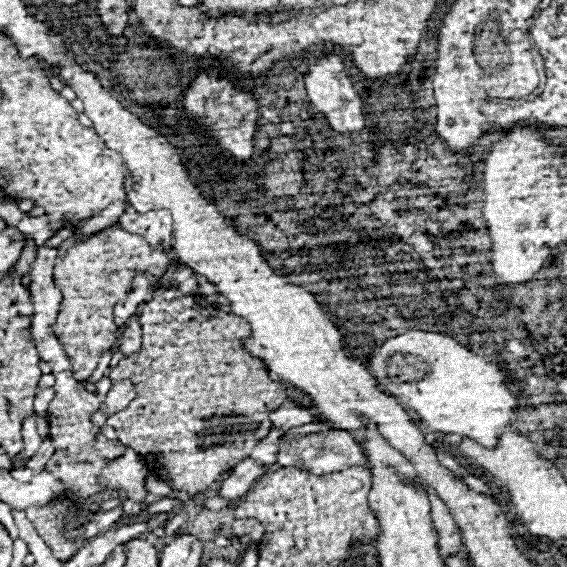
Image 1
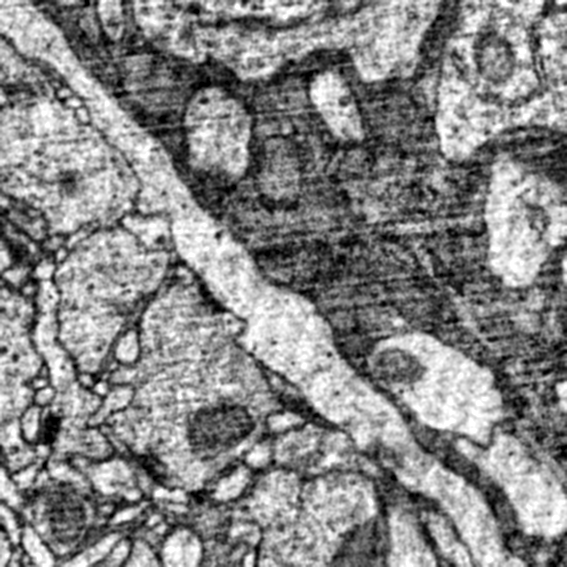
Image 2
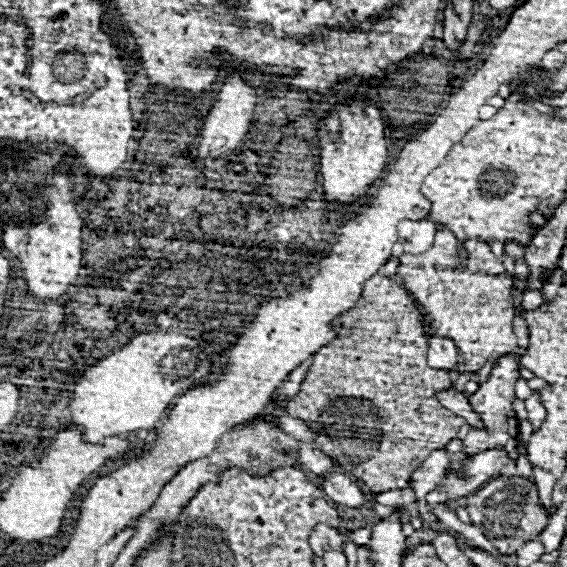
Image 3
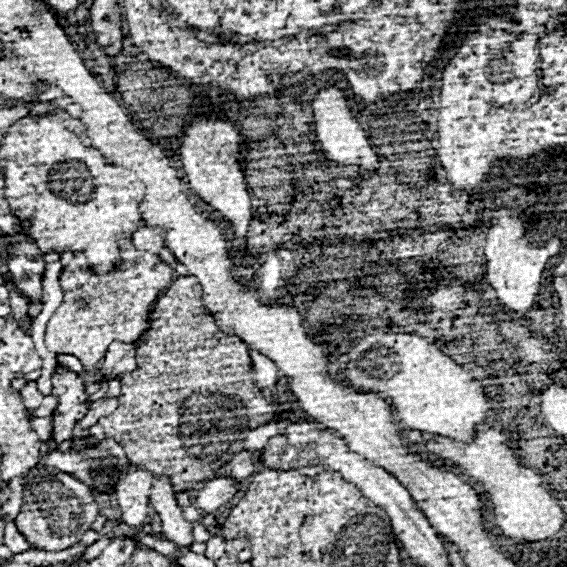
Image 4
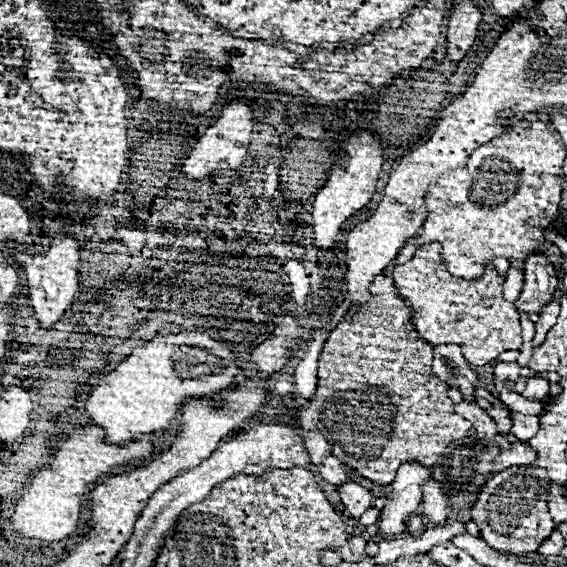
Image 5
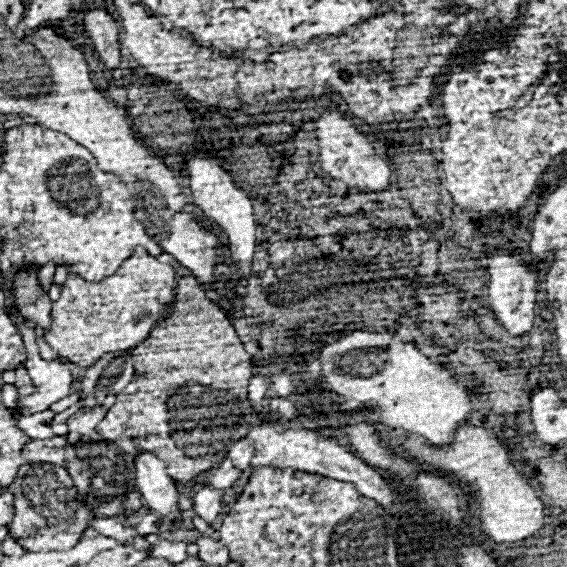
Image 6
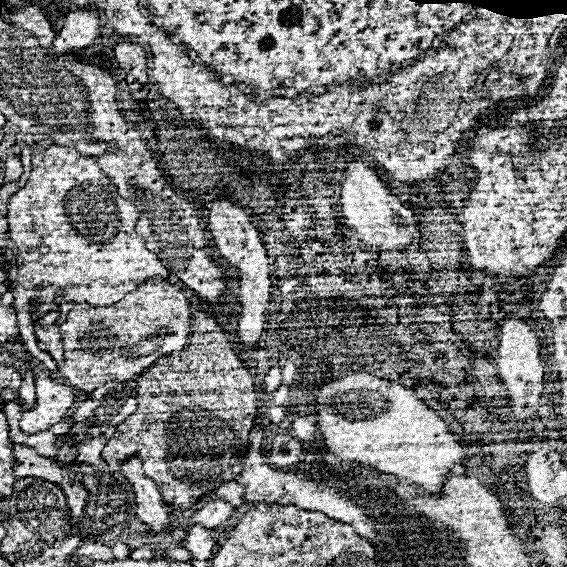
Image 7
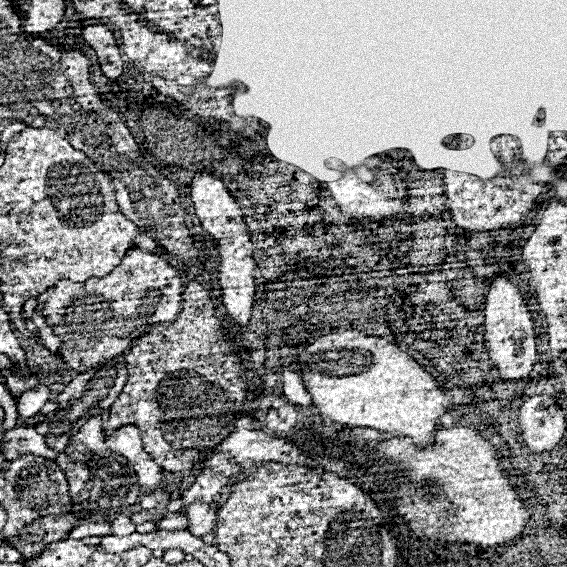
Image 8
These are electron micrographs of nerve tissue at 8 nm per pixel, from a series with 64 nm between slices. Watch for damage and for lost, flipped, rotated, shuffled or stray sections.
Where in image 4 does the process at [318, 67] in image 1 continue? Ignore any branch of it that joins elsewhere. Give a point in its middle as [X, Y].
[344, 140]

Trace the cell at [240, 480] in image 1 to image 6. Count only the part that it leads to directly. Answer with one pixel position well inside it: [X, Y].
[207, 502]

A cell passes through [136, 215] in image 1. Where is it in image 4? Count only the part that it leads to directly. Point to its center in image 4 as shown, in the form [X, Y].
[148, 238]

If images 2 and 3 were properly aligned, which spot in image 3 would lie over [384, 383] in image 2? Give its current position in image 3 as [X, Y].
[182, 383]

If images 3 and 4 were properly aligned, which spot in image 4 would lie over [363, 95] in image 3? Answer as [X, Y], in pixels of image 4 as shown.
[203, 95]

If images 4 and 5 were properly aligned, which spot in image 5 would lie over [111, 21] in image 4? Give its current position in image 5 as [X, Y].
[455, 21]

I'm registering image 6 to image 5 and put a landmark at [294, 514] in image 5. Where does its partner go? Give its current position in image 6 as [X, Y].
[272, 514]

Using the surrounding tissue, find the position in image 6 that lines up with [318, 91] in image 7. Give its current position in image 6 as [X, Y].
[290, 52]

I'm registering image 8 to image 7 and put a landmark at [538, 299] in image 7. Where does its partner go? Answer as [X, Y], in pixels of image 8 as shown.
[524, 244]

